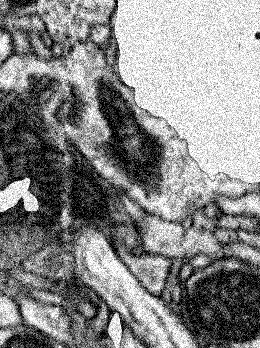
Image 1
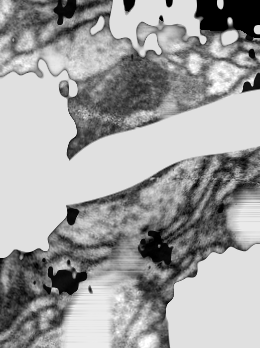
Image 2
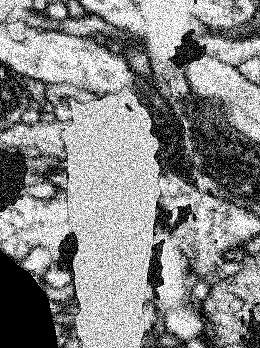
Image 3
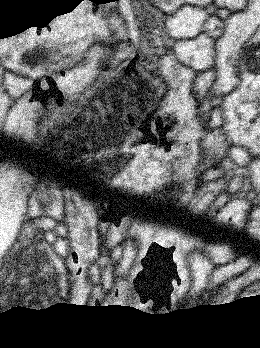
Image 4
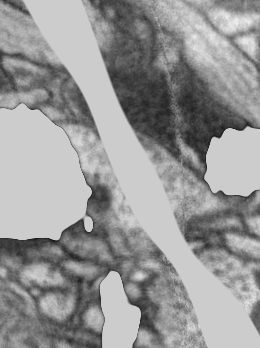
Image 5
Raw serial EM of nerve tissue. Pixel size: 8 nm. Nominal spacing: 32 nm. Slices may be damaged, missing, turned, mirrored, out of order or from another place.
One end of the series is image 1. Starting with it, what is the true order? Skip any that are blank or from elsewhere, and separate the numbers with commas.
1, 4, 3, 5, 2

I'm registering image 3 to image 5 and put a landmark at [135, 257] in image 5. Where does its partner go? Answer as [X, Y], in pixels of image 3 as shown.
[195, 271]

